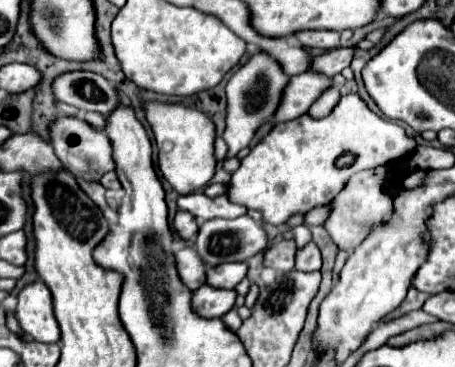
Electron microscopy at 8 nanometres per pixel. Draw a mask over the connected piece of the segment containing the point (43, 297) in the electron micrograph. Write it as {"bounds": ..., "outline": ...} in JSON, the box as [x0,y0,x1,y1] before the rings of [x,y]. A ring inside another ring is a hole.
{"bounds":[16,280,60,344],"outline":[[[42,280],[28,284],[18,294],[16,318],[20,328],[32,336],[32,340],[44,344],[54,344],[60,340],[60,328],[52,308],[52,294]]]}

